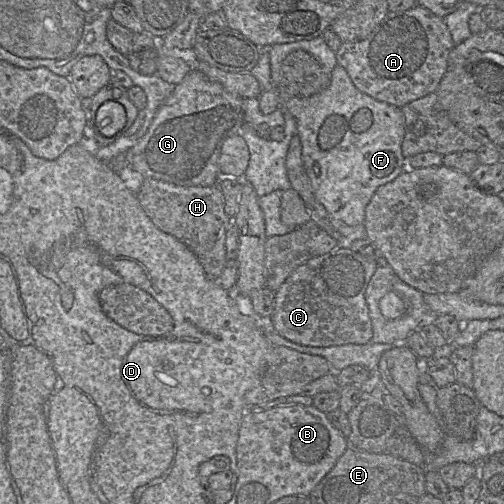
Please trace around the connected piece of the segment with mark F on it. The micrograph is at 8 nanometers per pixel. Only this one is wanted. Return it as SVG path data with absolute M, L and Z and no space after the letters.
M339 64L332 71L331 83L327 89L311 97L293 96L283 102L281 108L295 118L303 162L318 202L332 220L341 220L349 226L363 224L366 207L376 190L408 169L401 148L405 135L405 117L401 108L359 91L347 71Z

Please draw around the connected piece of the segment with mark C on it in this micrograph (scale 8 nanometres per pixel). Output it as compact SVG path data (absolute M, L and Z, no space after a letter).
M344 247L311 258L295 268L275 293L275 309L268 324L284 338L305 346L371 342L373 330L365 291L377 267L376 260Z

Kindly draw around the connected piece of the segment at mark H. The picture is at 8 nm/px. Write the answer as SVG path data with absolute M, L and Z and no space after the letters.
M143 178L136 195L154 225L185 244L197 257L206 277L218 282L227 262L227 231L233 224L233 219L225 213L225 199L220 187L186 187L153 178Z

